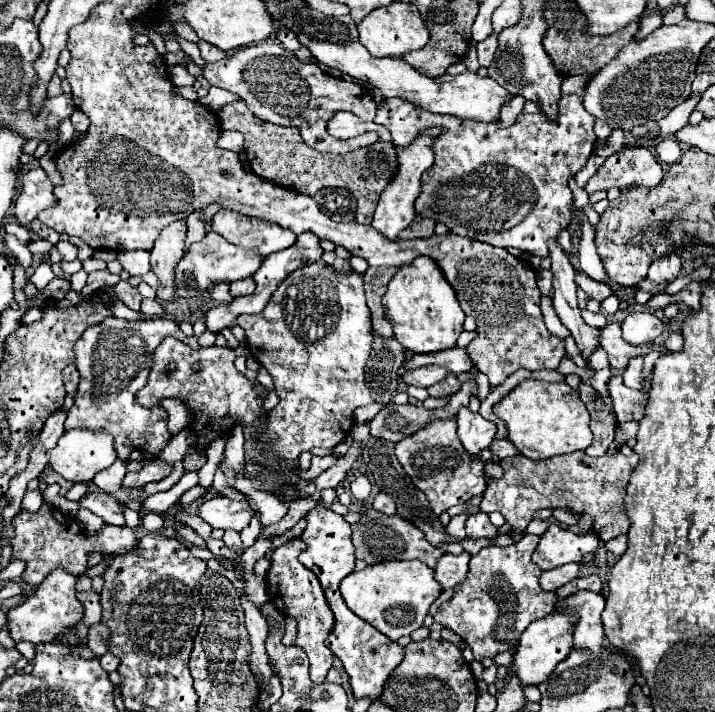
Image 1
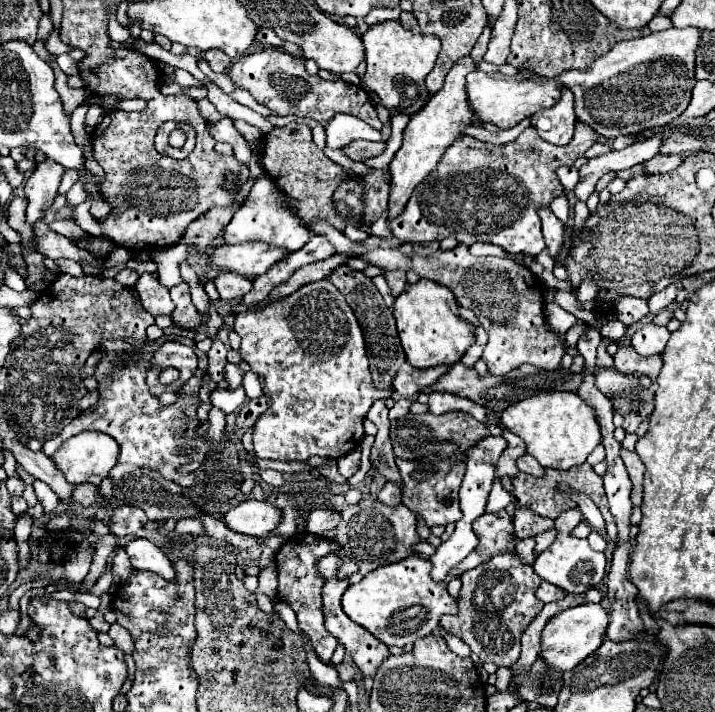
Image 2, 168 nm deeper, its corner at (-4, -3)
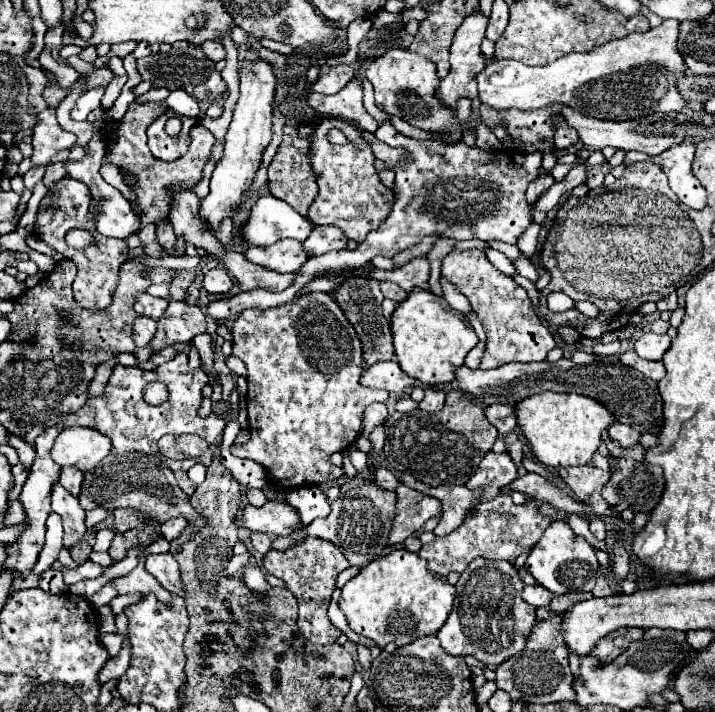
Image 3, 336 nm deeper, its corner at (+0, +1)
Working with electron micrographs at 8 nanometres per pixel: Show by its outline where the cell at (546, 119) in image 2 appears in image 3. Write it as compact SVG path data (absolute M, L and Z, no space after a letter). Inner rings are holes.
M560 124L554 132L554 146L558 150L566 150L568 146L574 146L578 144L578 132L566 124Z

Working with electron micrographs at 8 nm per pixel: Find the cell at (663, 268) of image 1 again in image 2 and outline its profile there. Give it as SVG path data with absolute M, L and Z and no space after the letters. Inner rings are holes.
M674 282L674 284L670 284L670 286L666 286L662 292L654 292L650 298L648 298L648 306L650 306L650 312L652 314L656 314L656 312L660 312L662 308L666 308L666 306L670 306L672 302L674 302L674 298L676 298L676 292L678 292L678 282Z

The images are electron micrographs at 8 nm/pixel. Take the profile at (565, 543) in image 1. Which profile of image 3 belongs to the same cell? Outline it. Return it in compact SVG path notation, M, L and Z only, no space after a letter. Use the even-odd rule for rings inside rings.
M552 522L538 544L530 550L526 560L526 570L538 580L540 586L550 590L552 594L568 594L568 592L590 592L594 588L594 580L598 574L598 560L592 546L582 536L576 536L566 522Z

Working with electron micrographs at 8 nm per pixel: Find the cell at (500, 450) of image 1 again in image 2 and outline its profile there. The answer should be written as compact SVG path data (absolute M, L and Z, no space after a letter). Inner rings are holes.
M522 454L516 464L520 466L520 472L526 472L526 474L532 474L532 476L542 476L544 468L538 464L538 460L534 460L530 454Z

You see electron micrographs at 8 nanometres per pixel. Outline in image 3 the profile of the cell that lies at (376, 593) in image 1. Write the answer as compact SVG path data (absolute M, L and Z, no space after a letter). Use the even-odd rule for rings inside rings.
M392 550L362 568L342 588L338 606L346 614L354 632L370 638L378 646L394 642L410 644L422 636L436 634L452 612L454 586L440 574L426 568L426 560L408 550Z

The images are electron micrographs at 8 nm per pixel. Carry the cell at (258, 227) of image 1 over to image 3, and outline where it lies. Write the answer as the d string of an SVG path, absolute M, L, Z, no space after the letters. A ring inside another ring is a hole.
M264 196L256 202L248 222L242 226L242 240L254 246L270 246L282 238L304 242L312 228L292 206L274 196Z

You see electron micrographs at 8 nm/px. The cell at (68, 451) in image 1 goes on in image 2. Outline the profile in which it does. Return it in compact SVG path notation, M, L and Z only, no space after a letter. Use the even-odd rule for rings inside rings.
M88 430L66 440L52 460L70 484L90 482L98 486L118 462L118 450L118 444L108 434Z

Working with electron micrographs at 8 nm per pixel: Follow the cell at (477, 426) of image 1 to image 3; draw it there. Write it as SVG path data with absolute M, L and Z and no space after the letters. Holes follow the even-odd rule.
M488 452L486 458L482 460L478 472L468 480L468 488L484 488L486 496L480 502L492 500L494 496L498 496L498 490L506 484L510 484L512 480L518 478L518 468L512 462L510 454L494 454Z

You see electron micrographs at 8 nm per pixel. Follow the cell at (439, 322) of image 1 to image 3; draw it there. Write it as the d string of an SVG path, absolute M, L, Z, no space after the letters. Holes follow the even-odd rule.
M418 288L412 290L392 314L392 336L400 368L428 388L450 384L456 368L464 364L466 354L478 344L476 332L466 324L466 320L462 320L460 314L446 312L434 294Z

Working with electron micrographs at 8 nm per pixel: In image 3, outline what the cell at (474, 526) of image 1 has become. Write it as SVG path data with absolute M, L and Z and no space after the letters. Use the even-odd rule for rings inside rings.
M500 494L490 502L478 504L478 510L474 510L474 514L468 514L462 526L442 538L434 538L432 542L424 544L418 554L428 560L428 570L440 576L448 576L450 572L464 572L464 568L478 556L488 560L508 560L510 564L514 564L514 560L522 552L530 552L530 548L540 540L544 528L554 520L568 522L568 516L544 516L540 514L536 500L514 504L508 494Z

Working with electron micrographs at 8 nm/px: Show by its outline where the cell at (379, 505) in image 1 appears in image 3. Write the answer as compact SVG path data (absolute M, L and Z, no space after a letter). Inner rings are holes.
M378 466L376 468L376 472L374 472L374 482L378 484L378 486L382 486L384 490L396 490L398 488L398 478L394 476L388 468L384 468L384 466Z

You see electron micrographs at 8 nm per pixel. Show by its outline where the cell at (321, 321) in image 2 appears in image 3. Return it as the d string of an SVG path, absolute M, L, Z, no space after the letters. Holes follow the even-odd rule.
M314 292L302 296L296 304L270 310L244 310L232 326L232 336L232 356L240 358L248 368L246 406L252 438L246 444L234 444L230 452L264 466L270 484L282 490L318 486L340 478L344 468L336 468L330 462L330 456L334 452L344 452L354 444L364 408L372 402L386 402L390 396L386 390L360 384L364 372L362 346L340 306L328 294Z

